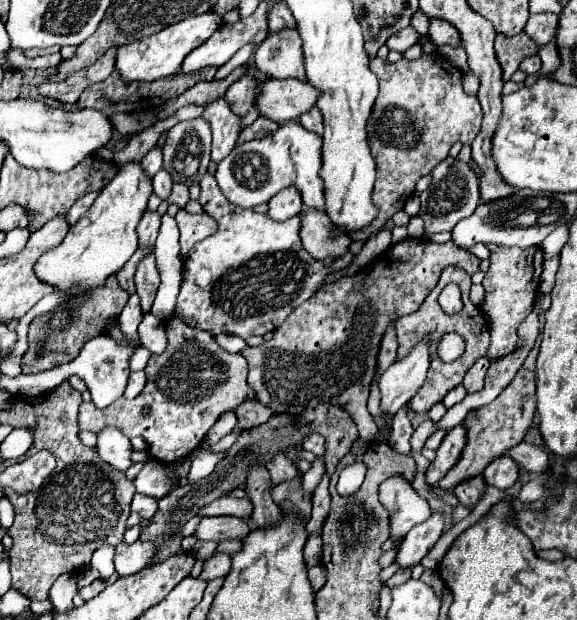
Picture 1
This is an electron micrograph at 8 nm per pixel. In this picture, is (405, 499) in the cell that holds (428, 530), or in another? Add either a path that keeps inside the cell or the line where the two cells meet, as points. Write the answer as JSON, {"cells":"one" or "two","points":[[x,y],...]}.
{"cells":"two","points":[[398,550],[406,534],[414,526],[427,520],[433,511]]}

